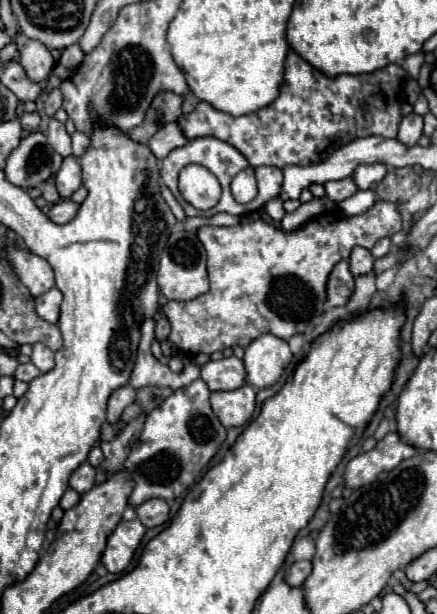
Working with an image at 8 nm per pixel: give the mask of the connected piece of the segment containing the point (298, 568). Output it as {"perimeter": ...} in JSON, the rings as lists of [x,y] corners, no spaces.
{"perimeter":[[[297,561],[291,565],[289,573],[287,573],[287,583],[291,587],[301,587],[305,583],[305,577],[309,577],[313,563],[311,561]]]}

